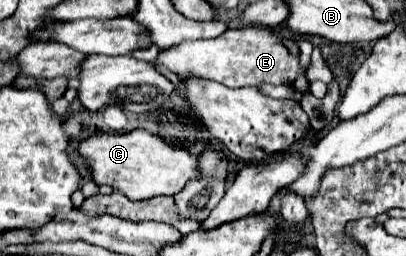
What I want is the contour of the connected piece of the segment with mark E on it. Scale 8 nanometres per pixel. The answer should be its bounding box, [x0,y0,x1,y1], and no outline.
[154,27,300,87]

